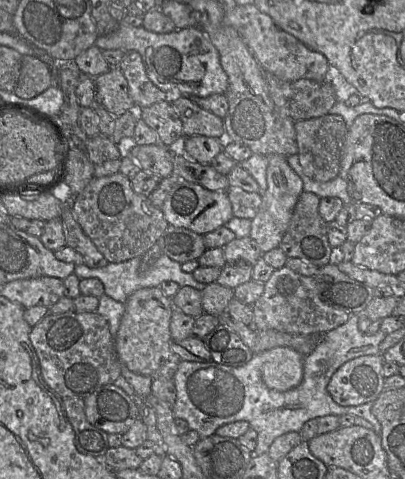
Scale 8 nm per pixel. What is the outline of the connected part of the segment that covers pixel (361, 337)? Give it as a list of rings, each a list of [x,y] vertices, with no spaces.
[[[357,314],[349,315],[345,324],[325,333],[315,350],[304,357],[302,383],[288,391],[272,390],[263,383],[260,354],[255,354],[247,364],[238,367],[213,361],[180,361],[173,376],[176,388],[176,400],[172,406],[174,417],[185,420],[190,430],[196,431],[200,439],[215,435],[216,430],[226,424],[246,421],[257,433],[254,456],[267,453],[277,437],[289,432],[299,432],[307,421],[328,415],[363,418],[380,436],[381,426],[371,412],[372,402],[358,406],[340,406],[327,391],[332,375],[344,363],[360,356],[383,353],[379,346],[388,334],[379,331],[374,335],[364,334],[358,328],[358,321]]]

